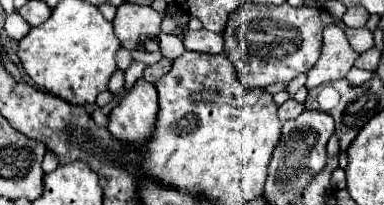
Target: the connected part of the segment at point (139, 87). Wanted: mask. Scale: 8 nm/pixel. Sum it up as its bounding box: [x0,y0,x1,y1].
[107,79,159,145]

